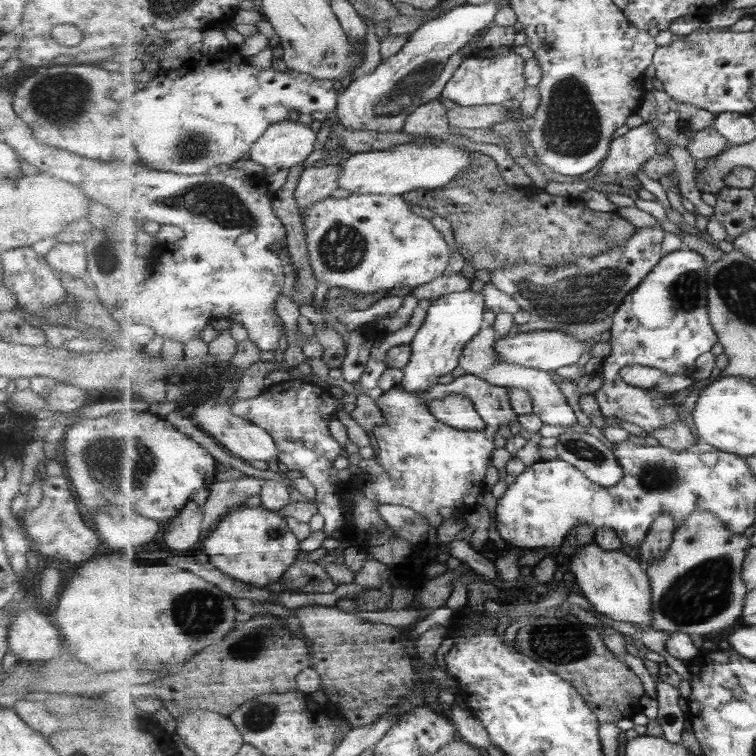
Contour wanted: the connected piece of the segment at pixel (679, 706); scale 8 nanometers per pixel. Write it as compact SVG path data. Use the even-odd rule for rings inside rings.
M661 679L656 680L656 687L659 709L655 719L662 727L664 737L673 744L679 744L683 740L685 722L689 720L685 702L681 698L678 687L671 686Z

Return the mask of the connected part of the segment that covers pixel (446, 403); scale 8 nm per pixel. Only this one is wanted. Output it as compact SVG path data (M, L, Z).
M453 394L445 399L427 401L427 408L433 416L459 430L485 430L486 423L473 405L473 400L465 394Z

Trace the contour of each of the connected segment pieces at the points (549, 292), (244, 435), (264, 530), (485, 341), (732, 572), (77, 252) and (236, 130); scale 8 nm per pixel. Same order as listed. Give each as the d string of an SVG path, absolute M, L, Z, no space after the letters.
M660 226L641 227L627 241L597 256L581 256L575 262L561 263L558 266L541 266L537 263L509 264L491 273L490 282L505 294L510 295L522 310L531 313L532 317L551 320L553 316L561 316L565 323L582 323L612 318L624 298L633 292L644 278L656 268L659 261L666 255L661 245L666 232Z
M211 400L205 401L194 408L192 420L198 429L206 432L225 450L240 459L248 462L253 462L253 460L263 460L264 462L271 459L278 460L278 448L273 436L253 422L235 415L231 408L232 404L231 401L227 404L217 404L217 402L211 402Z
M243 506L227 515L203 541L202 548L210 562L231 579L266 588L271 582L280 582L299 558L301 539L291 532L285 517L264 507Z
M483 326L480 333L465 347L459 368L465 370L467 375L479 376L479 378L483 378L486 382L493 383L496 386L527 390L533 398L534 410L544 424L550 426L573 426L573 424L577 424L577 414L569 406L565 394L559 390L559 384L553 380L553 376L543 370L529 369L528 367L499 361L494 349L496 340L497 332L491 326Z
M697 511L686 518L674 534L671 548L662 560L645 564L653 587L653 618L655 630L701 636L721 636L719 632L739 622L744 613L744 597L750 591L744 581L744 560L753 546L752 539L734 534L711 511Z
M55 242L43 257L56 273L68 274L73 278L86 276L86 254L83 243Z
M257 32L245 39L243 50L233 54L233 68L231 58L219 58L219 62L215 60L213 66L199 66L199 62L193 62L179 70L173 70L173 80L167 74L159 75L153 78L153 82L139 86L145 90L139 90L133 98L121 98L119 106L114 110L114 116L117 114L115 119L119 133L127 142L133 138L141 157L141 164L145 168L177 174L209 173L219 164L230 166L233 162L241 160L272 124L287 120L291 110L296 110L299 114L326 114L335 111L339 98L338 82L321 80L312 74L297 72L282 65L272 68L255 68L252 65L251 57L265 49L268 42L268 38Z

